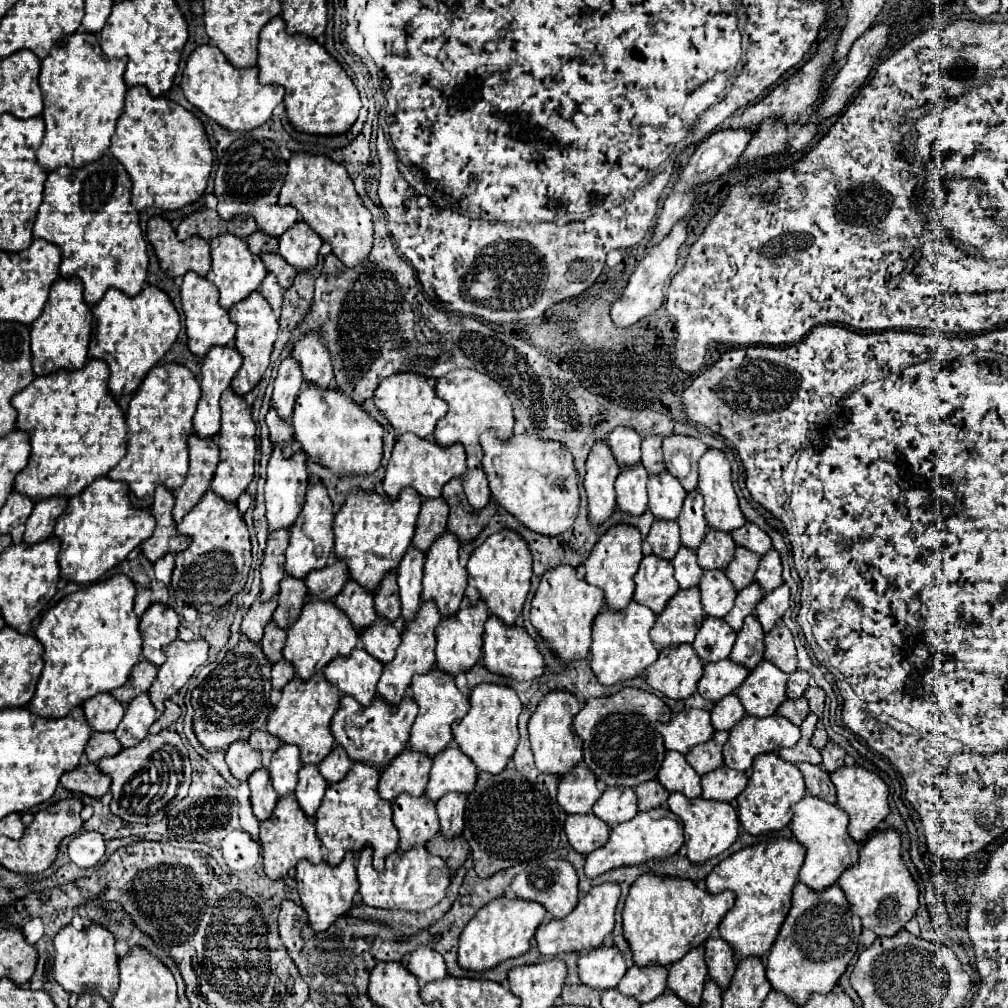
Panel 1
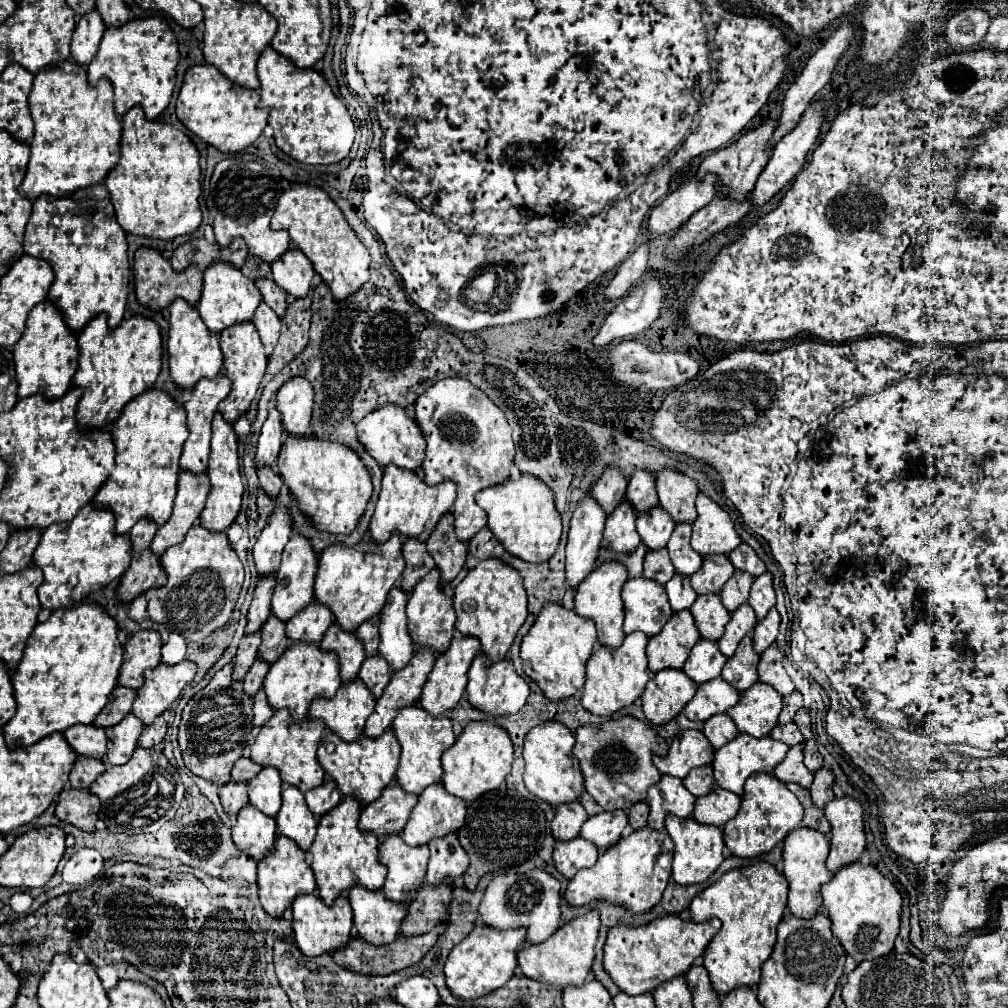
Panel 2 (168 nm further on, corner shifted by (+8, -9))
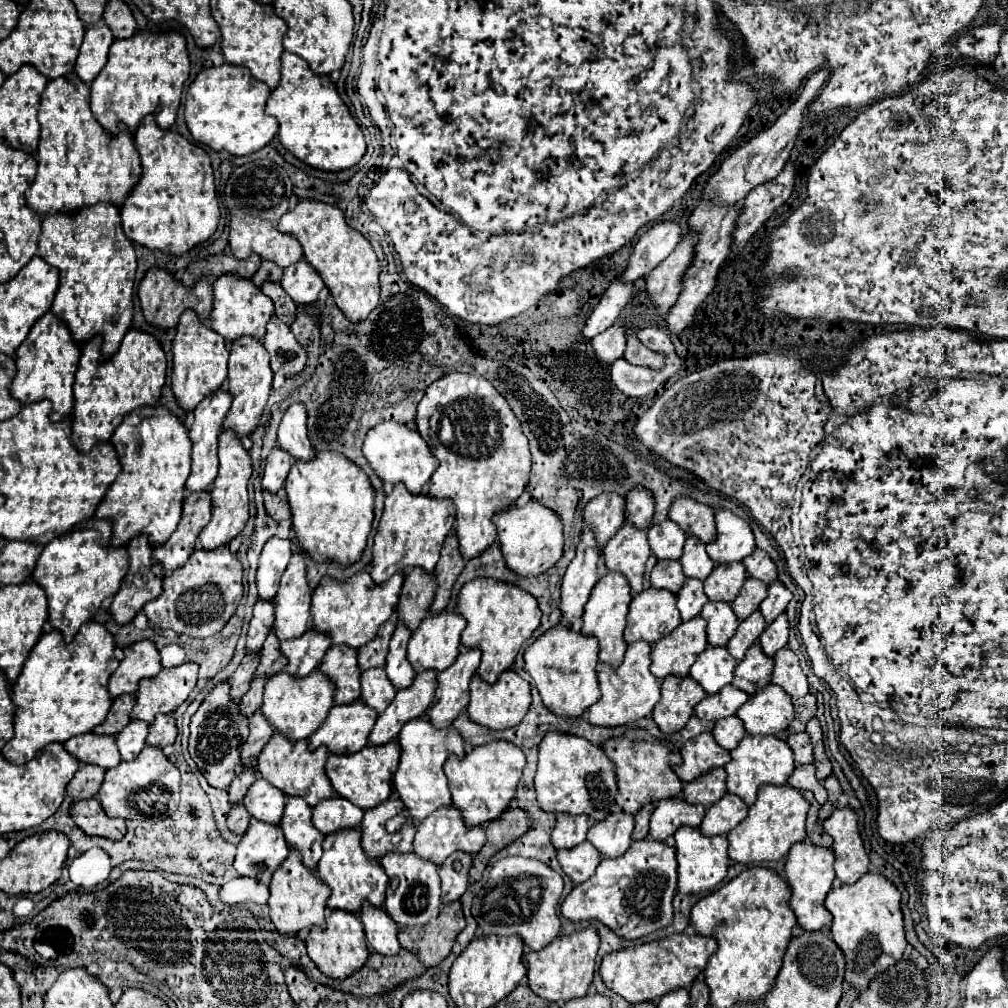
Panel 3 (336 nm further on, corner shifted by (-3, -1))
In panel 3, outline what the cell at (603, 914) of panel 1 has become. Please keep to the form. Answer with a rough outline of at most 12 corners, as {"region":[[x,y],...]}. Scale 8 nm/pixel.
{"region":[[595,927],[555,937],[527,959],[529,987],[547,1001],[589,991]]}

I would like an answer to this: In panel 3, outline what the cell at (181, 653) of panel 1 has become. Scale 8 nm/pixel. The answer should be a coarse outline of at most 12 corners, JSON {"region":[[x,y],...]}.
{"region":[[199,665],[143,679],[131,717],[153,723],[193,691]]}

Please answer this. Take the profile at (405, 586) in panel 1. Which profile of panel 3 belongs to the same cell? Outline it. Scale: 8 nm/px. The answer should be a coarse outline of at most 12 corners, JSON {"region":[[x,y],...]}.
{"region":[[401,619],[389,643],[387,677],[409,687],[415,669],[407,659],[411,629]]}

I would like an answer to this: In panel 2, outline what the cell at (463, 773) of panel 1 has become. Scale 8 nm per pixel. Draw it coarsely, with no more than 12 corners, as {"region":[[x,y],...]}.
{"region":[[424,789],[402,831],[412,847],[460,831],[466,803]]}

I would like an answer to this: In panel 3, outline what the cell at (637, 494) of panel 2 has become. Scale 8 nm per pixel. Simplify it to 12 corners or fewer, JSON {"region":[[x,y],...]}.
{"region":[[635,485],[627,493],[625,519],[647,529],[655,515],[649,489]]}

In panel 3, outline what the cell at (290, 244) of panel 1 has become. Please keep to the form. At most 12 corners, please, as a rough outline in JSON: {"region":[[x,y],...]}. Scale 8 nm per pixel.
{"region":[[305,259],[283,271],[281,285],[295,303],[317,301],[323,279]]}

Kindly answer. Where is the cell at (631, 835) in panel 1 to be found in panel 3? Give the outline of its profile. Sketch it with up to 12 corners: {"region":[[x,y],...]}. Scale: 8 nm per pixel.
{"region":[[633,841],[561,905],[627,939],[673,919],[675,847]]}

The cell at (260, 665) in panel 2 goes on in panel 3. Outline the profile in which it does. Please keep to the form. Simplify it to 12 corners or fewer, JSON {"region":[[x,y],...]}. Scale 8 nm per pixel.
{"region":[[255,677],[241,697],[241,713],[251,717],[263,699],[267,679]]}

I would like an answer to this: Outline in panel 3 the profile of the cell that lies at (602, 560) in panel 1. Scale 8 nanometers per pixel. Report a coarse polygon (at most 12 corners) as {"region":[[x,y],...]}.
{"region":[[607,569],[585,603],[583,627],[599,659],[619,667],[631,587]]}

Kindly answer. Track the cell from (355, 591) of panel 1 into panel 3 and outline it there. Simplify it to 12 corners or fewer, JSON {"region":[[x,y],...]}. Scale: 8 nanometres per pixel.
{"region":[[331,645],[321,661],[335,705],[361,697],[357,651]]}

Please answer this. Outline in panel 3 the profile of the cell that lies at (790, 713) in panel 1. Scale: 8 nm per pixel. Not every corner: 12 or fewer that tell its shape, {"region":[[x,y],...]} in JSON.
{"region":[[807,731],[791,733],[787,743],[795,763],[813,761],[813,745]]}

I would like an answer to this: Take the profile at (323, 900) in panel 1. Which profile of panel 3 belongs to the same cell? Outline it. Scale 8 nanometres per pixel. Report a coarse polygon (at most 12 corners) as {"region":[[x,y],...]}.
{"region":[[327,913],[307,933],[315,965],[329,977],[363,967],[369,949],[357,913]]}

